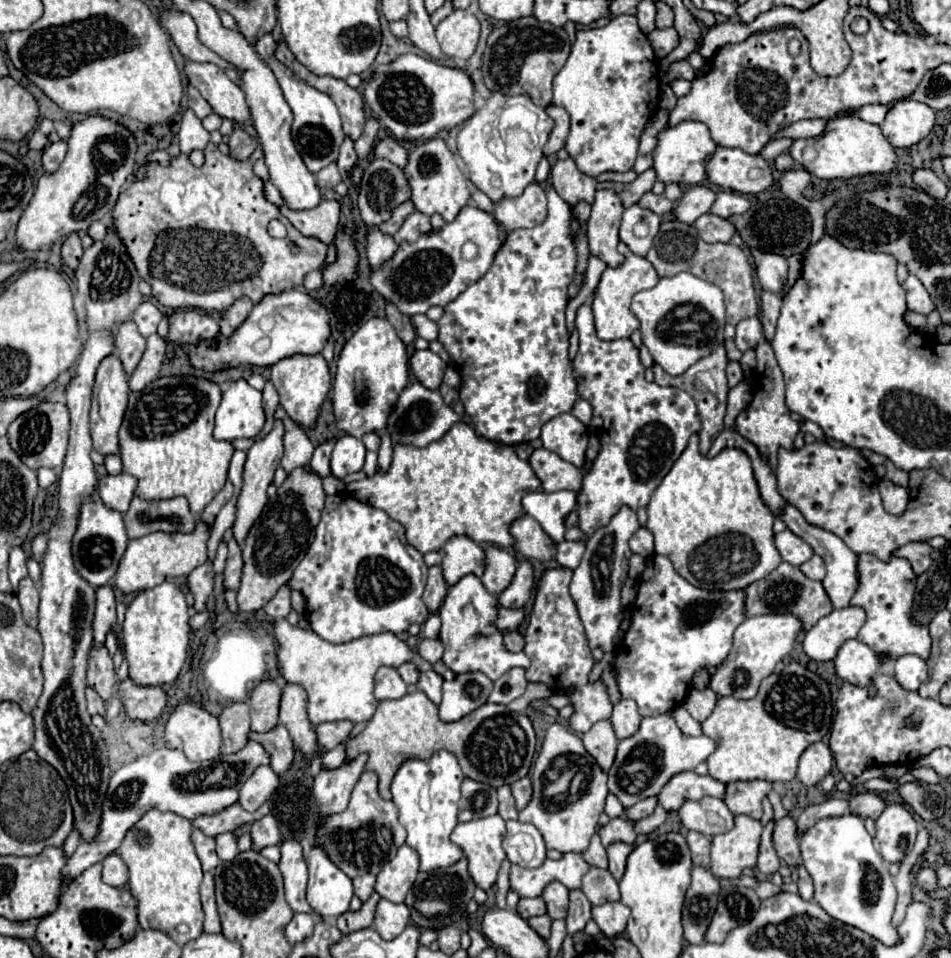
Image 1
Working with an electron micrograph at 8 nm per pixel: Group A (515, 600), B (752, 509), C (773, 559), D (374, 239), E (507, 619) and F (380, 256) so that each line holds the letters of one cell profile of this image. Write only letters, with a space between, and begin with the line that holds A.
A
B C
D F
E

